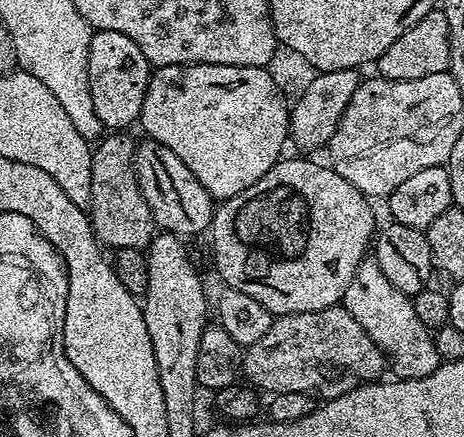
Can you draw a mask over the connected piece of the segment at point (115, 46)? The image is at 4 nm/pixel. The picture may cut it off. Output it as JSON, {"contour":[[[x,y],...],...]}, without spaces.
{"contour":[[[113,29],[95,31],[91,38],[87,70],[94,110],[105,129],[118,132],[127,129],[130,124],[135,125],[140,118],[152,71],[138,44],[130,36]]]}

